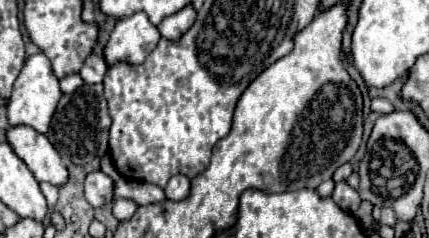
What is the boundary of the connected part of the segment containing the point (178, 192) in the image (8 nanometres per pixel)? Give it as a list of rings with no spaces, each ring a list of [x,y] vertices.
[[[182,174],[172,176],[168,186],[164,188],[164,192],[166,192],[168,200],[184,200],[190,194],[190,180]]]

